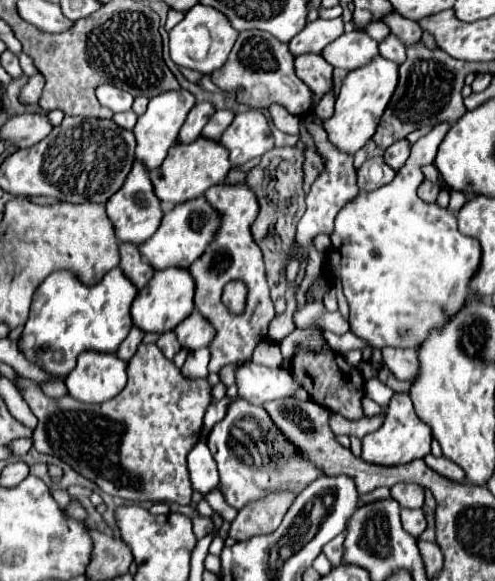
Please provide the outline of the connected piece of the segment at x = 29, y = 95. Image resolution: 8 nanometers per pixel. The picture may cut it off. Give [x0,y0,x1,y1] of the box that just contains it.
[20,72,44,104]

